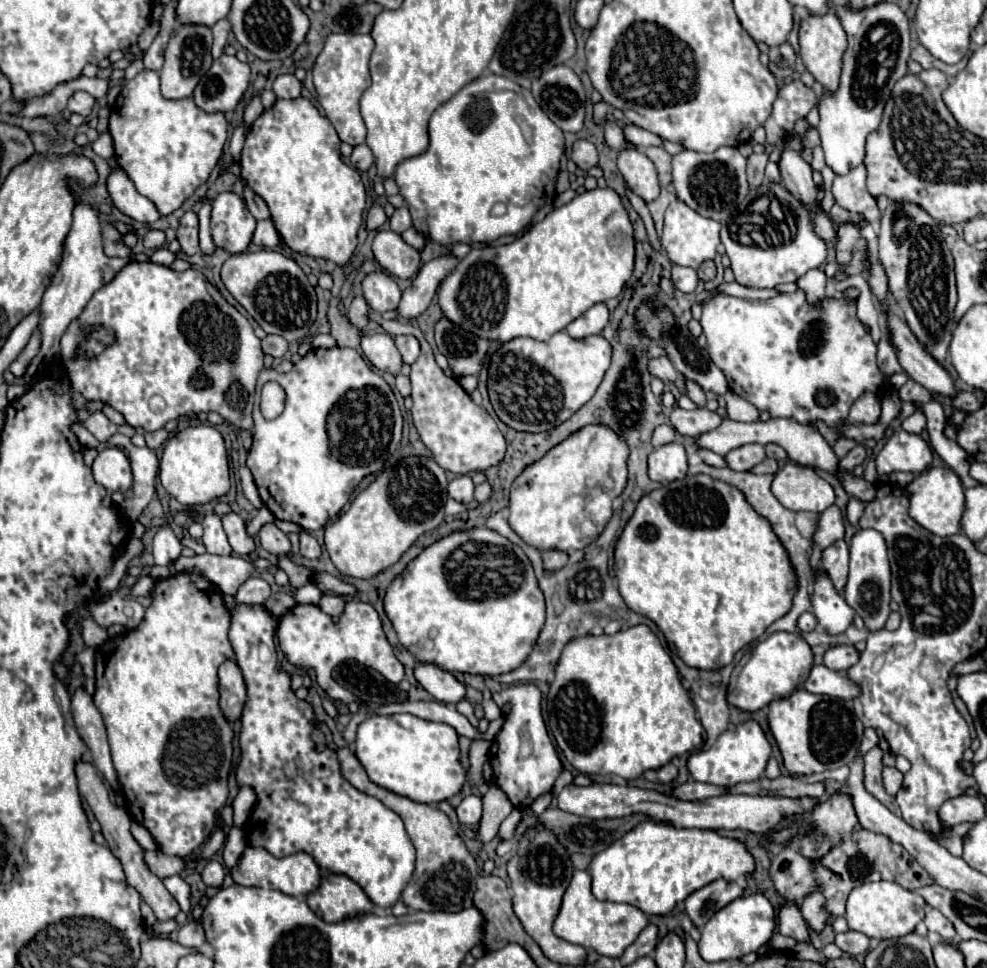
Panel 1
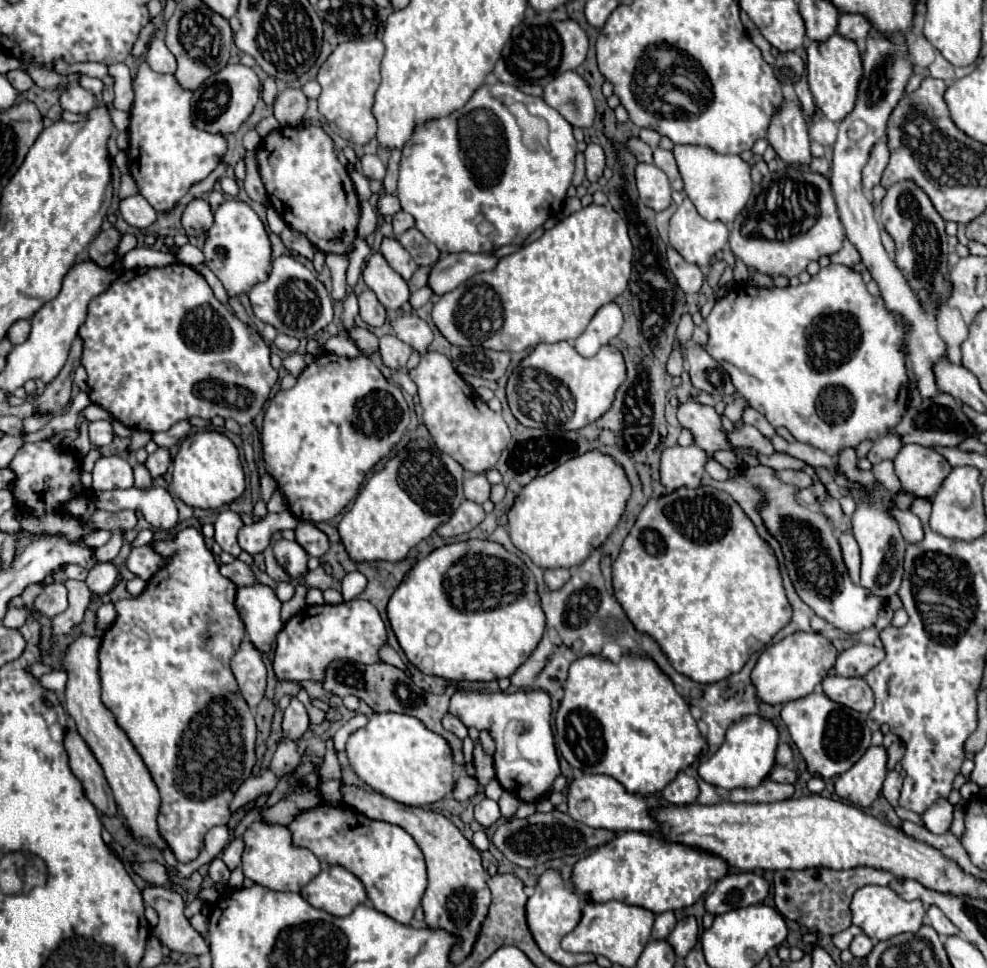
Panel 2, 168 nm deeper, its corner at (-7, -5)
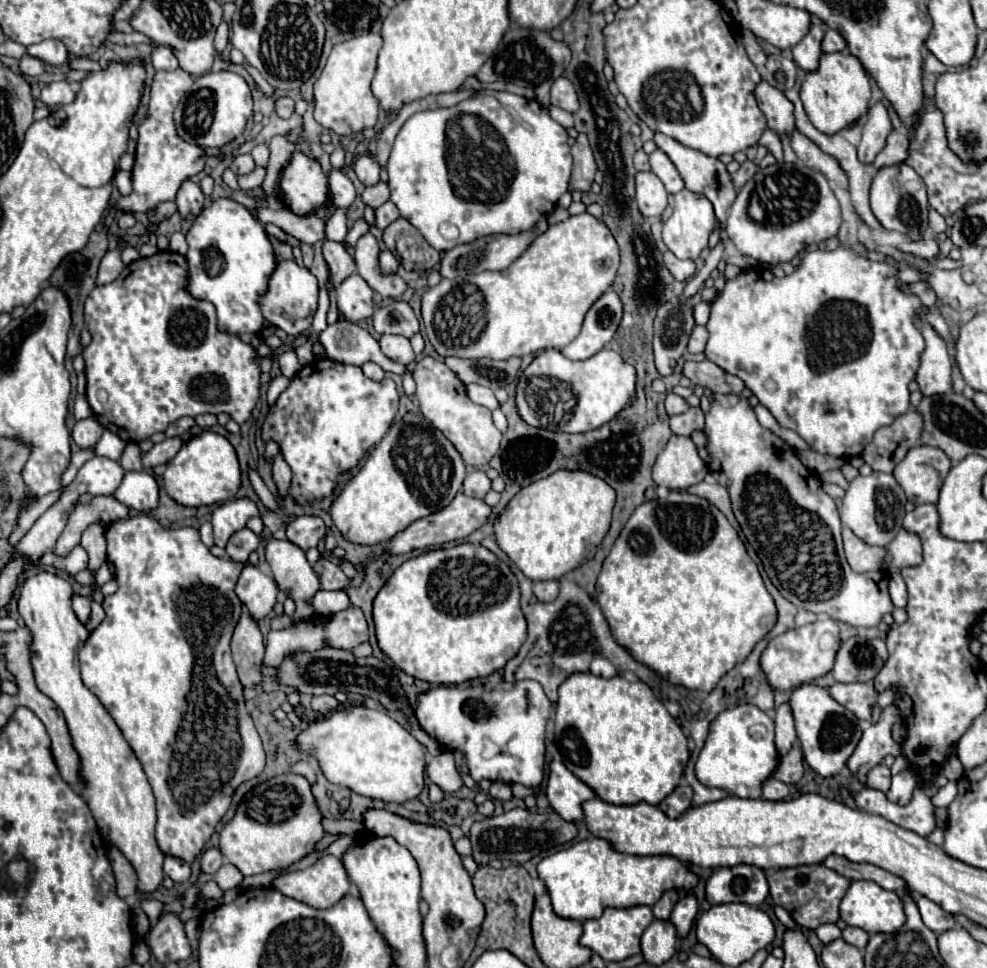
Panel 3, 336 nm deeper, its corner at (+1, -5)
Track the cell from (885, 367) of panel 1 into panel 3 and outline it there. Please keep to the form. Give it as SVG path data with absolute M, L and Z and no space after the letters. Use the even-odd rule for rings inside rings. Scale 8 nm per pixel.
M916 317L914 323L926 339L926 349L920 357L920 367L918 367L918 373L916 373L920 393L922 395L946 393L946 391L952 389L952 381L950 381L952 361L948 357L946 341L922 317Z

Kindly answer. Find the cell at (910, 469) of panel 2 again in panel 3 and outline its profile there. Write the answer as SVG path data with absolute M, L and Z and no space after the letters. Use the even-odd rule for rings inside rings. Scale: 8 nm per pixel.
M930 445L912 447L906 457L894 467L892 475L914 505L936 503L942 481L950 471L950 459L940 449Z

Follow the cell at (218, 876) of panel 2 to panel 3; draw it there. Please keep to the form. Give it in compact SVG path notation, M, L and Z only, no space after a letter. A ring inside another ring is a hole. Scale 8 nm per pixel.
M208 849L208 851L204 851L202 861L200 861L202 871L204 871L204 873L210 873L210 875L216 873L222 863L224 863L224 857L222 857L222 853L220 853L218 849Z

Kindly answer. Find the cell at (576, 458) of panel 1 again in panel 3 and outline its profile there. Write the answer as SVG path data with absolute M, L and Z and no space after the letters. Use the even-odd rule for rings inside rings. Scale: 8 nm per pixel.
M560 469L552 473L550 477L544 477L542 481L534 481L534 485L528 485L526 489L520 489L506 509L498 515L494 523L496 543L500 549L520 567L520 571L532 579L532 581L544 581L544 579L560 579L568 571L582 565L586 559L594 557L596 547L604 539L604 535L610 529L612 519L612 507L616 503L616 491L598 475L582 469Z

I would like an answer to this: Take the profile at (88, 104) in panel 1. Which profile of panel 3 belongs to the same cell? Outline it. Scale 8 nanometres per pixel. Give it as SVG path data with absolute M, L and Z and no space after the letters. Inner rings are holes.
M52 81L50 85L46 85L42 89L42 95L40 95L40 101L44 105L66 105L66 103L72 103L76 97L76 91L72 89L72 85L68 81Z

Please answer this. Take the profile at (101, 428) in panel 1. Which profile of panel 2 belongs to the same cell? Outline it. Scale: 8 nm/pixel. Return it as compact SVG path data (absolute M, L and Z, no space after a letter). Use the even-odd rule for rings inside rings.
M92 421L88 427L90 433L90 443L96 447L104 447L110 445L114 439L114 431L112 431L112 421Z

